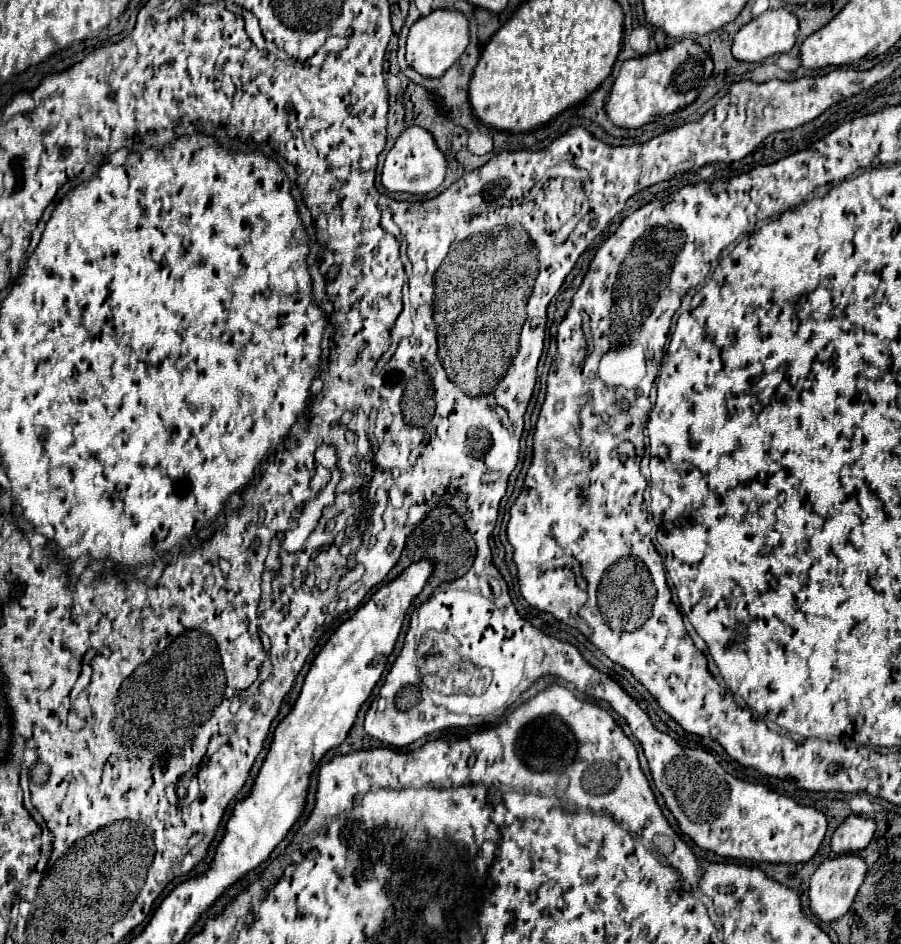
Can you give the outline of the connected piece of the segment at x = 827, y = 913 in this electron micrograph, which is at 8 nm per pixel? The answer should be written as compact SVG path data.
M840 855L834 859L826 859L810 877L808 895L810 895L812 913L824 923L832 923L834 919L840 919L850 909L850 905L865 879L866 871L866 863L858 855Z

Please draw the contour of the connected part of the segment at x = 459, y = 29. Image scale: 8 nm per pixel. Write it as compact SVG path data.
M454 9L432 11L430 15L420 17L410 27L406 41L406 63L412 69L416 69L420 75L442 77L442 73L446 73L446 69L450 69L450 65L454 65L454 61L458 61L458 57L464 53L468 41L470 41L468 21L460 11Z

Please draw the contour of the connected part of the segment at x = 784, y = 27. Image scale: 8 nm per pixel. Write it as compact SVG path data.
M768 9L744 25L732 43L732 55L738 61L758 63L770 55L786 53L794 47L798 19L788 9Z

